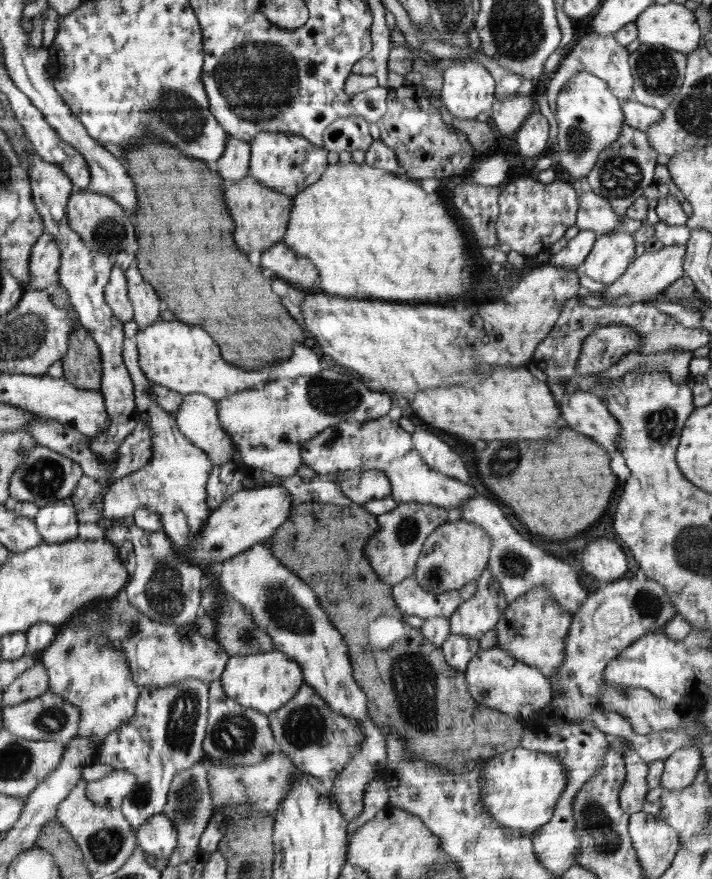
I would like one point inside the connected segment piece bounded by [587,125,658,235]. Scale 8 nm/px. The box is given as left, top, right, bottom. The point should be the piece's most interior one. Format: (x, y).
(624, 170)

